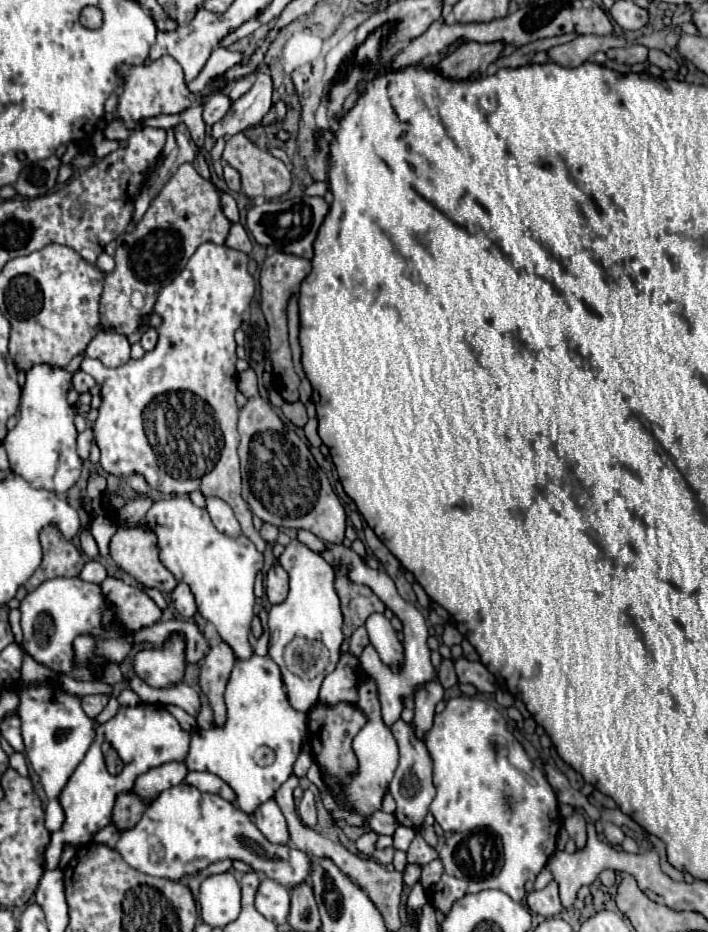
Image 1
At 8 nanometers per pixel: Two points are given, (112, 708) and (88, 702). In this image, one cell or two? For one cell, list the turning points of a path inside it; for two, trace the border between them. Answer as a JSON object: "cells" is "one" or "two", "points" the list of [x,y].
{"cells":"two","points":[[95,719],[96,716],[98,716],[98,714],[100,714],[100,712],[102,712],[102,710],[104,710],[104,708],[108,705],[110,695]]}

